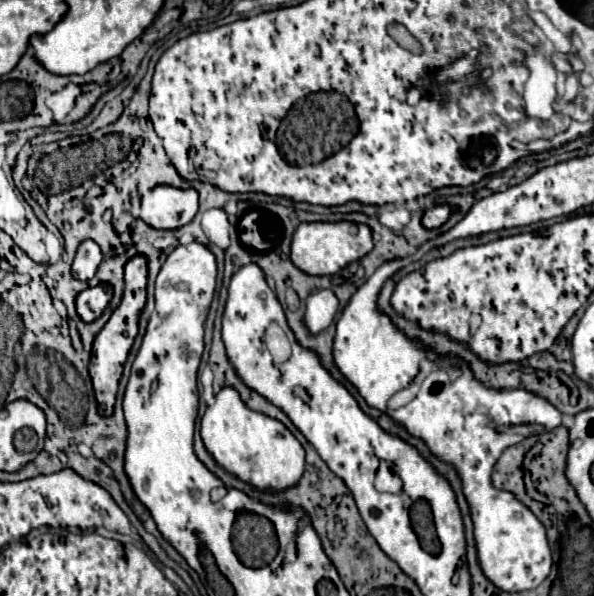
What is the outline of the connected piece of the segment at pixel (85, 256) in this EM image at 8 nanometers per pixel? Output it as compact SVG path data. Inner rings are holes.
M88 239L84 241L78 251L76 251L76 257L74 257L74 263L72 263L72 275L74 279L80 279L80 281L90 281L98 269L102 261L102 253L100 253L100 247Z

